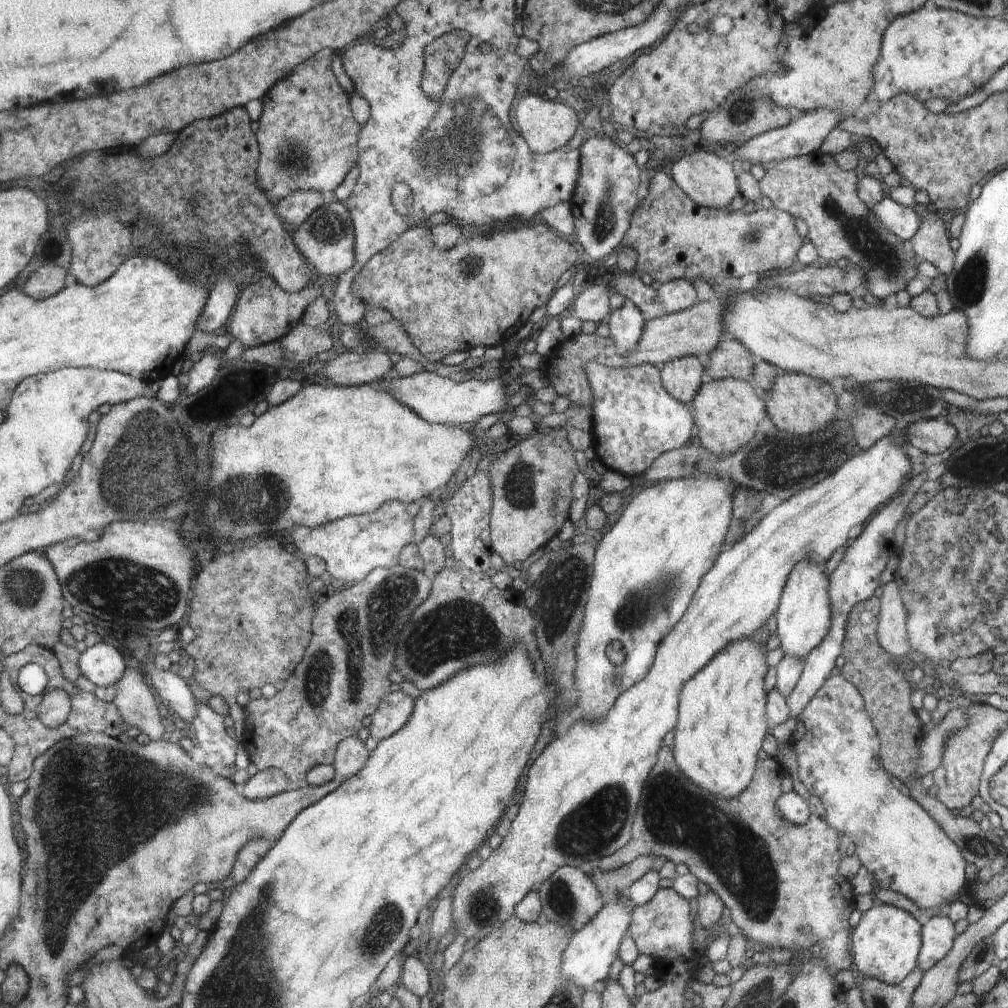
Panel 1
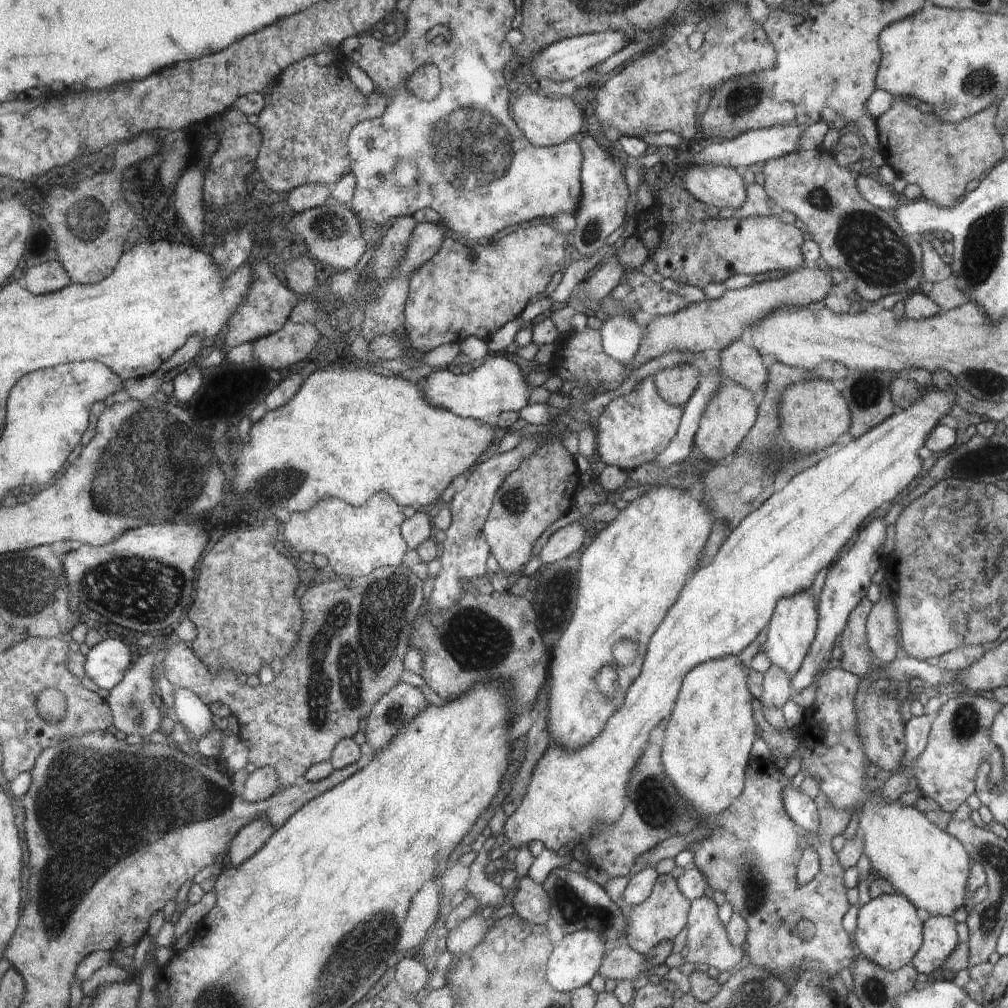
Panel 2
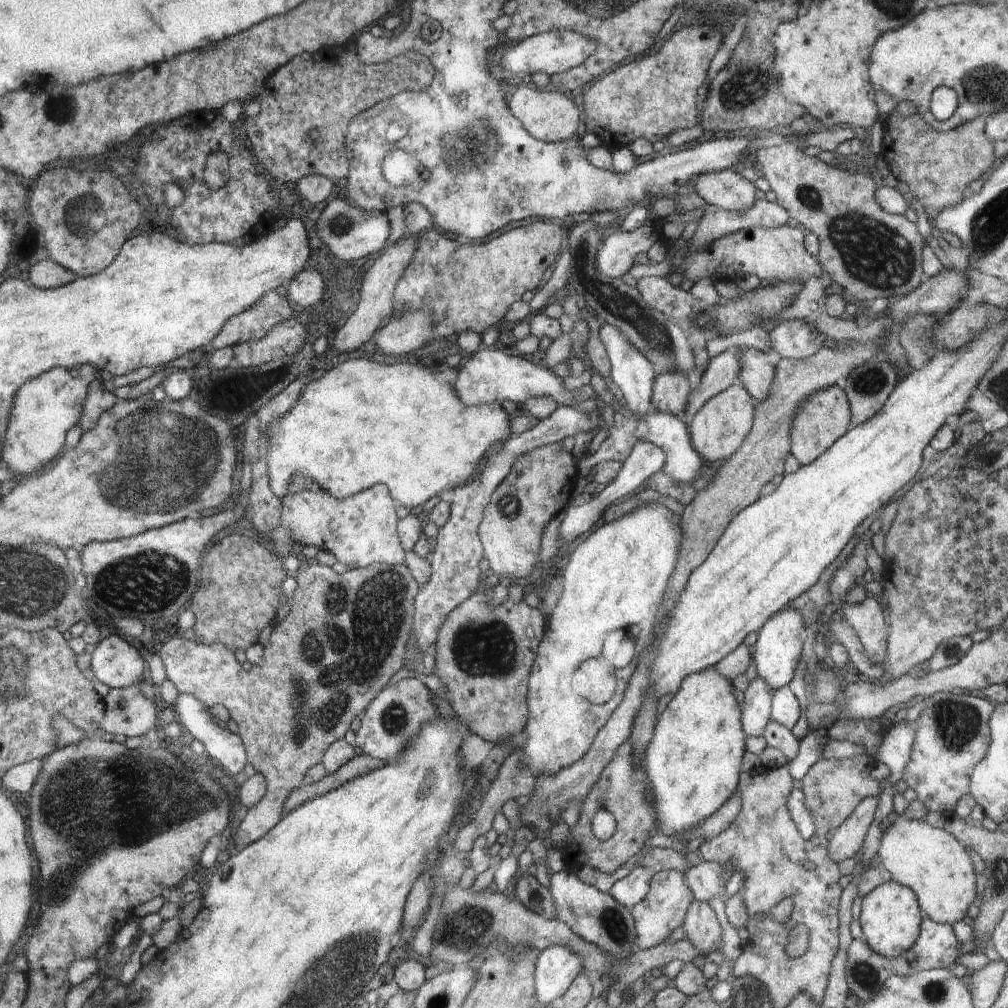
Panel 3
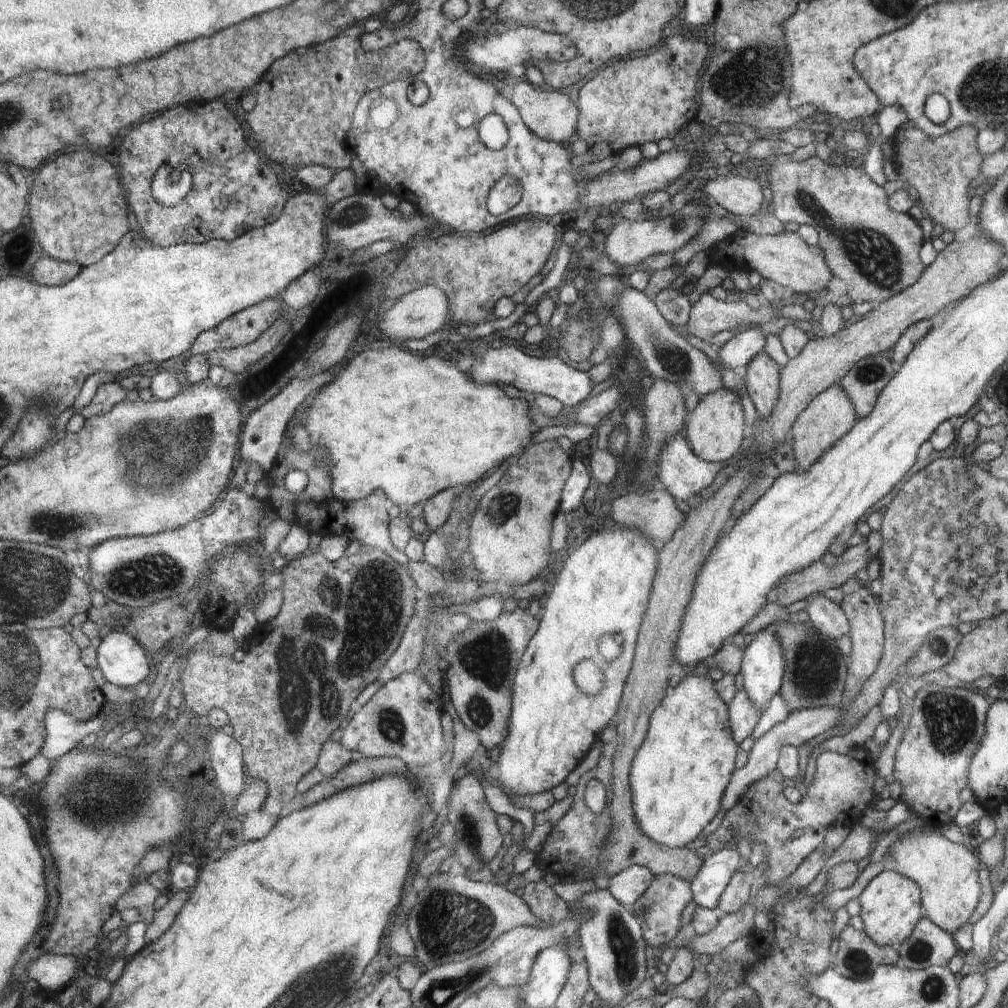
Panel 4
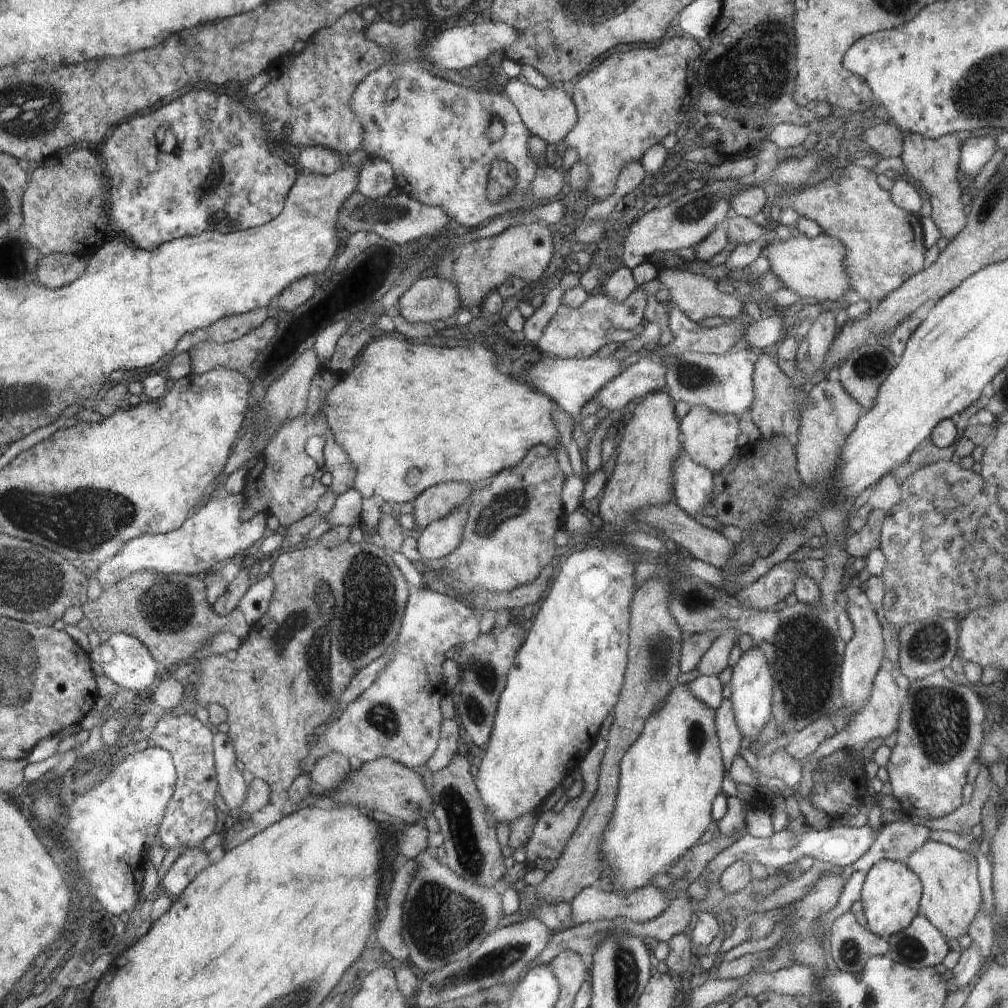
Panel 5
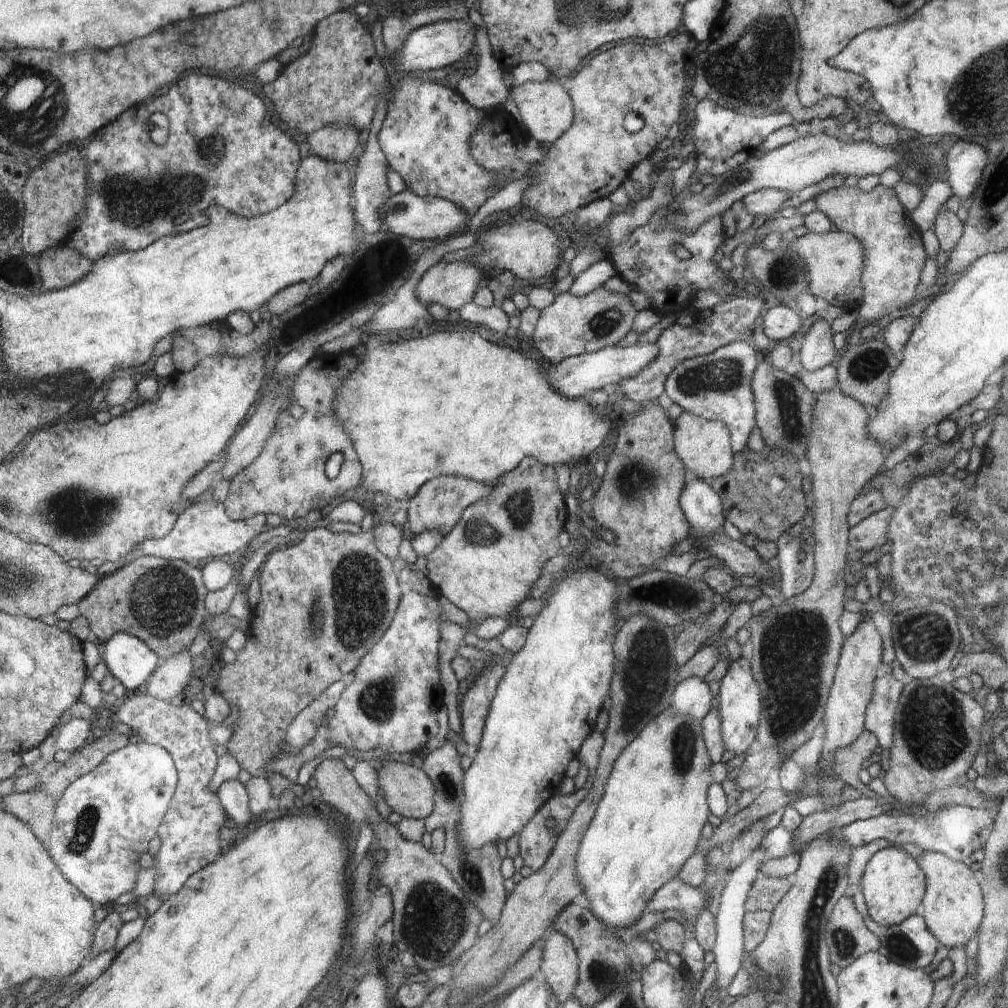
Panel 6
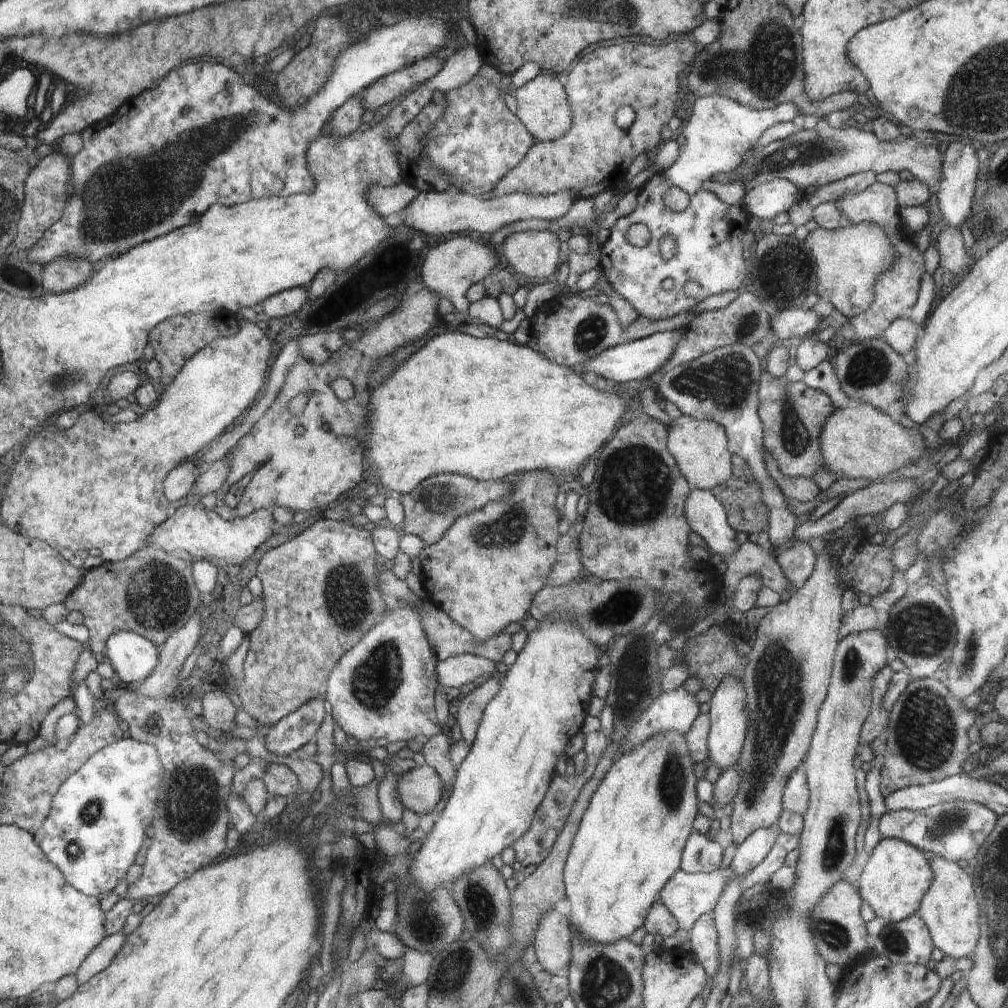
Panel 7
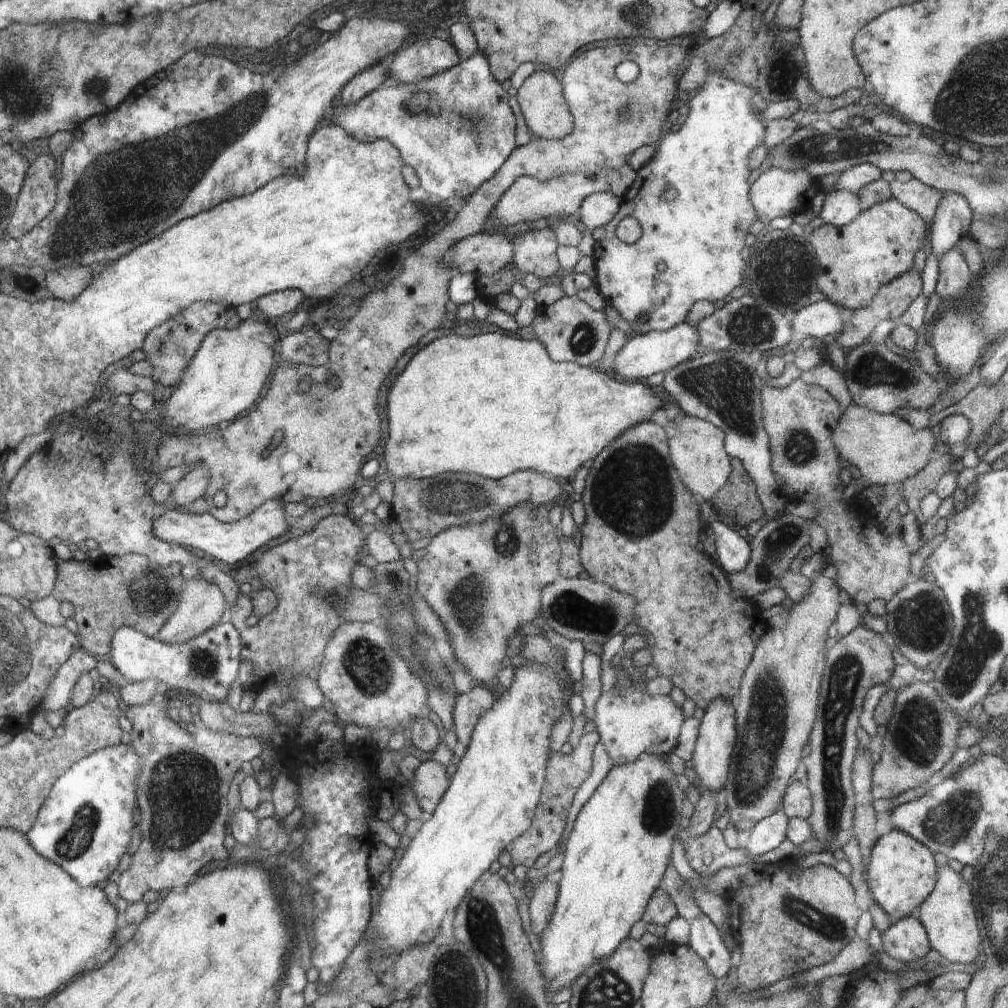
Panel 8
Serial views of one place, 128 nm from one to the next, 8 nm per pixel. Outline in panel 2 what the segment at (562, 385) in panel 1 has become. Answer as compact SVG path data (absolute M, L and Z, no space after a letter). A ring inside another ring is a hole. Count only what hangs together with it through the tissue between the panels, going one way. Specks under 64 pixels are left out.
M805 263L796 271L786 273L782 278L753 282L740 290L726 290L724 296L718 300L705 299L678 310L676 314L656 317L646 329L647 333L642 337L634 360L630 360L628 364L615 365L614 360L603 352L600 332L586 327L581 332L571 332L567 336L566 344L562 343L558 347L558 368L552 374L560 376L564 381L576 381L586 392L587 397L598 395L606 389L619 388L634 370L637 371L642 364L667 352L686 350L690 354L700 354L706 350L722 352L729 349L730 344L744 339L750 326L762 322L762 318L770 316L774 310L782 306L807 307L812 302L825 300L832 288L833 278L830 270L822 271L816 265ZM598 382L604 385L604 391L596 390Z

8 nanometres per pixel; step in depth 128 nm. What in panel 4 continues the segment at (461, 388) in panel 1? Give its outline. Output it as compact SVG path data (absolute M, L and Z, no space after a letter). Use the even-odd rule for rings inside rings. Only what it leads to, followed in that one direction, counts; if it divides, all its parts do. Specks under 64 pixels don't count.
M515 343L502 348L479 346L471 350L477 361L469 369L469 374L474 374L474 379L482 385L506 384L514 386L520 392L532 392L536 395L548 395L559 400L564 407L574 407L589 397L594 384L588 372L578 372L568 367L558 358L538 358L525 354L516 349Z

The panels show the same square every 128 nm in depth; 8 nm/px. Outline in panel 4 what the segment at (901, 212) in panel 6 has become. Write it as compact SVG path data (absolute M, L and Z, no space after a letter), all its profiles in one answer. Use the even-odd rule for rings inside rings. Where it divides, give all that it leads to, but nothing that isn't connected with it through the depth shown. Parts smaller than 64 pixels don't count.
M778 155L762 174L772 190L773 201L770 209L780 222L797 222L810 225L819 234L819 246L824 248L825 262L832 276L841 278L848 289L848 300L870 302L877 305L893 294L903 292L920 280L925 267L920 261L920 248L925 240L918 225L918 213L897 213L890 208L888 195L866 174L862 167L830 166L818 157L796 161L790 155Z

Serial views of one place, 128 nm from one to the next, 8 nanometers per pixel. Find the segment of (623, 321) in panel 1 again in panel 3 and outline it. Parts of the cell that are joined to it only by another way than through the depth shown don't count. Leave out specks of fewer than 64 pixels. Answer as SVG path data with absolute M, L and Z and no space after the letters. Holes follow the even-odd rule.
M600 324L599 336L605 346L608 362L612 368L612 380L623 392L626 408L630 409L637 417L652 411L651 393L655 370L650 361L644 358L643 354L626 338L620 329L612 325Z

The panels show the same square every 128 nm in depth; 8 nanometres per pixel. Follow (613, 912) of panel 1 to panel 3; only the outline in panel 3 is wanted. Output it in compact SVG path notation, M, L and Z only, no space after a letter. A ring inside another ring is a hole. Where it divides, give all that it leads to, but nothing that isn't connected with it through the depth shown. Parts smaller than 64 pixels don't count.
M556 945L536 952L536 993L537 999L543 1004L552 1004L552 1000L561 1000L568 992L582 970L582 957L569 946Z

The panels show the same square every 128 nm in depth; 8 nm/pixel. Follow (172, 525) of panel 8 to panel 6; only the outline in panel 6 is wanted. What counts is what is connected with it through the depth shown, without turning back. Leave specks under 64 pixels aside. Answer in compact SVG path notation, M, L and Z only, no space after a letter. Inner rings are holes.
M212 498L196 504L192 503L190 508L186 509L184 514L181 514L177 525L168 536L161 539L146 539L137 546L133 556L128 561L104 562L97 569L97 572L101 578L109 577L126 565L148 555L170 560L188 561L198 565L205 565L208 561L214 559L227 559L242 552L246 548L246 544L264 530L264 526L266 526L264 513L258 513L245 521L239 521L229 515L225 502L217 502Z

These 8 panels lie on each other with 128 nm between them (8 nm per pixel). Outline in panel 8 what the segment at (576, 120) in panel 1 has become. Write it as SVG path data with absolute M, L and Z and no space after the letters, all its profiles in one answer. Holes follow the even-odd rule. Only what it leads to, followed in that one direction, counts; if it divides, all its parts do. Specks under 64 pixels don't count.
M541 69L535 70L517 91L520 110L524 115L529 132L534 138L538 139L557 139L566 138L572 128L574 128L573 114L570 114L569 106L566 106L565 96L562 96L562 86L560 82L552 76L550 72Z

